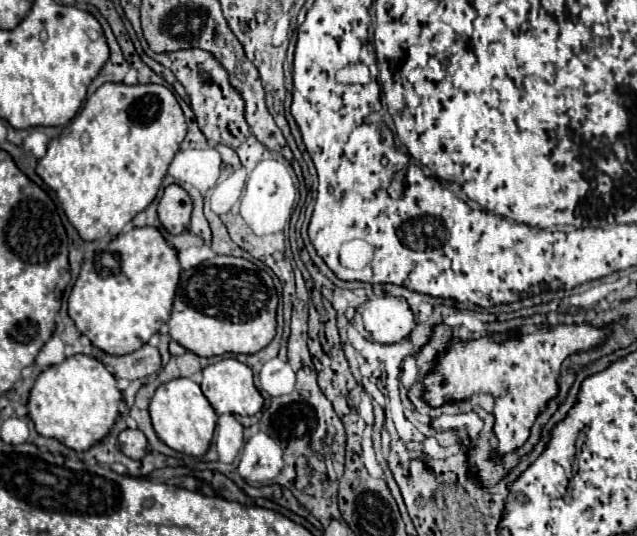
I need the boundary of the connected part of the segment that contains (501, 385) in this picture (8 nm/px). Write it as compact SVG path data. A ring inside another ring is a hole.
M557 325L553 329L539 327L535 333L519 335L519 333L507 333L507 335L489 335L475 341L459 341L453 339L453 345L439 357L437 369L425 377L425 401L433 407L439 407L447 401L459 401L459 399L471 399L475 393L489 393L495 399L495 437L497 437L497 451L509 453L517 447L521 447L527 437L529 429L535 421L535 417L545 409L545 403L555 397L557 393L557 377L561 371L561 363L567 355L575 351L587 351L601 341L605 341L609 335L609 329L595 329L591 325Z

